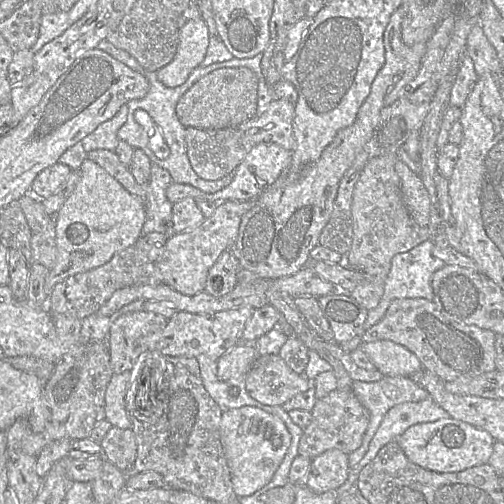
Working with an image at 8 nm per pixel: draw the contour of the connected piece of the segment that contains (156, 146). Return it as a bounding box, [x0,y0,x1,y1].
[98,40,274,193]

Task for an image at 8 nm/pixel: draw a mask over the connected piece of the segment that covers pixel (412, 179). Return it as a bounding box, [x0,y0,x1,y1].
[395,160,431,226]

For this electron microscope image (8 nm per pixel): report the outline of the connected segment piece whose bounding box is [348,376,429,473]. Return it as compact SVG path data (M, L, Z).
M384 376L376 382L354 381L352 391L368 411L369 424L360 447L348 455L349 473L366 454L383 417L392 407L429 398L428 392L411 377Z

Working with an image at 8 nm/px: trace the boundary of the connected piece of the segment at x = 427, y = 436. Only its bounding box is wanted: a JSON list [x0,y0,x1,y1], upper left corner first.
[396,417,495,473]

